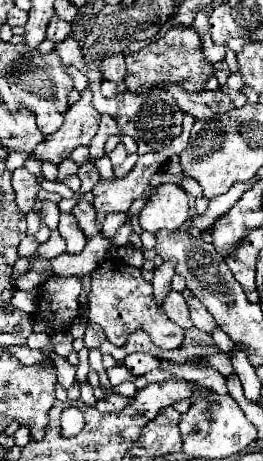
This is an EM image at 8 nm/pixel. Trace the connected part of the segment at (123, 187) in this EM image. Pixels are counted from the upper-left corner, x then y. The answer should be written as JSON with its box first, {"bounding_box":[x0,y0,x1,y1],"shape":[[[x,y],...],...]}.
{"bounding_box":[93,113,195,223],"shape":[[[185,113],[185,117],[183,117],[183,131],[181,131],[181,135],[179,135],[177,139],[173,139],[173,143],[171,143],[169,147],[165,147],[163,151],[147,153],[145,157],[139,157],[137,165],[135,165],[135,167],[131,169],[131,173],[125,175],[123,179],[115,179],[115,181],[105,181],[105,179],[101,179],[101,181],[93,187],[93,195],[95,195],[93,207],[95,207],[95,211],[97,211],[97,221],[99,221],[99,223],[103,223],[105,213],[111,213],[111,211],[127,211],[137,197],[141,197],[145,191],[149,191],[149,181],[151,181],[151,177],[153,177],[161,167],[165,167],[165,165],[169,163],[169,157],[171,157],[171,155],[181,155],[181,153],[185,151],[187,141],[189,141],[189,131],[191,131],[193,123],[195,123],[195,117],[189,117],[189,113]]]}

